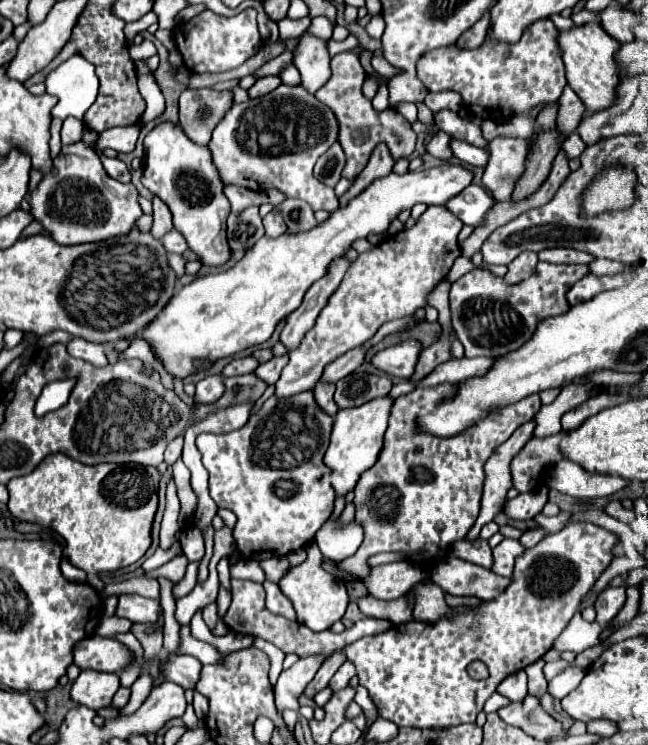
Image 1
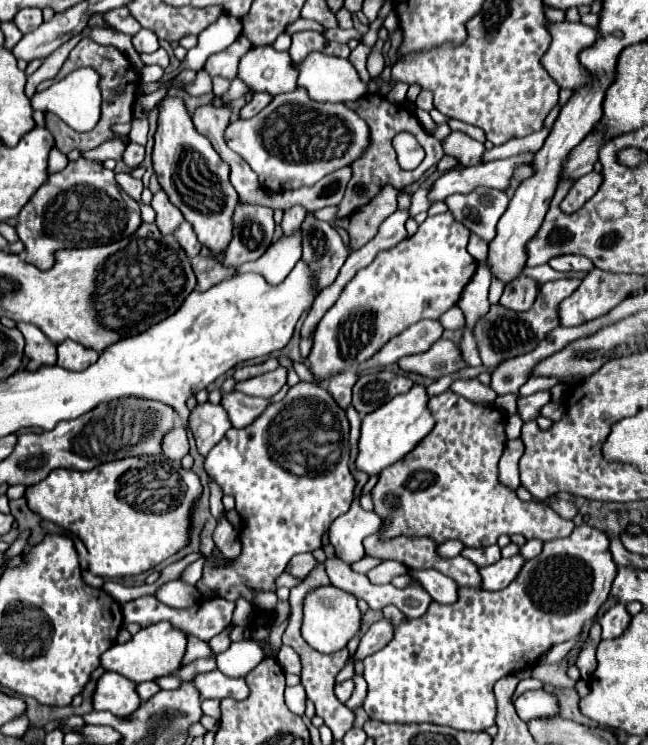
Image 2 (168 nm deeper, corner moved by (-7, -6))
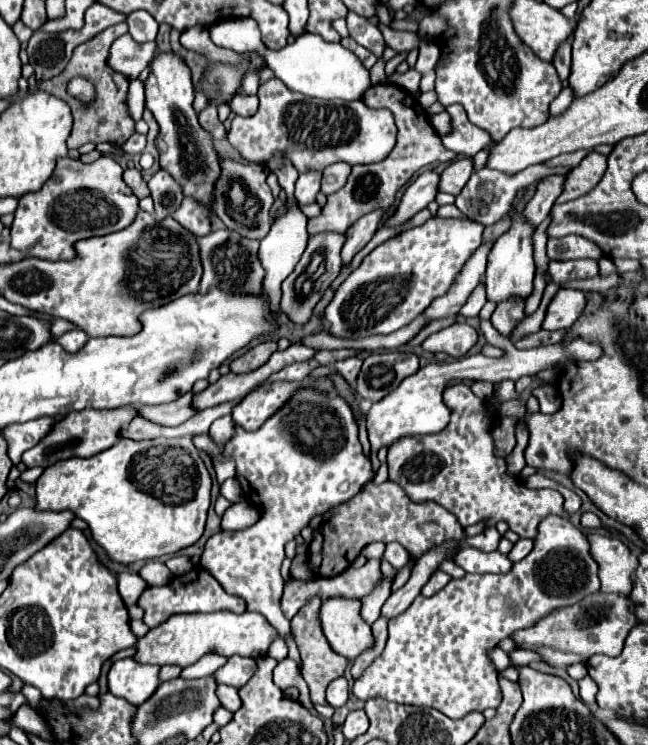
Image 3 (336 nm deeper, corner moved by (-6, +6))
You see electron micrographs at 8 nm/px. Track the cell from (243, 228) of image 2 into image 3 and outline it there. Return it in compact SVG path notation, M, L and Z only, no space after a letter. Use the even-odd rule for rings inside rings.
M220 158L220 164L222 164L222 176L216 182L214 204L212 204L214 214L226 224L228 230L240 232L240 236L244 238L262 240L272 226L270 208L274 204L274 196L266 184L268 168L252 162L232 160L232 158Z

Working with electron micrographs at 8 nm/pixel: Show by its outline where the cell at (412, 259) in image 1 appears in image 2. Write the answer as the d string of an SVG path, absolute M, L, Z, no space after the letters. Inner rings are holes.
M445 212L429 216L415 236L379 252L369 266L353 276L337 304L321 318L309 354L311 372L325 380L341 370L355 368L405 328L423 318L437 320L455 306L477 268L477 260L467 252L469 234L463 224L457 224Z

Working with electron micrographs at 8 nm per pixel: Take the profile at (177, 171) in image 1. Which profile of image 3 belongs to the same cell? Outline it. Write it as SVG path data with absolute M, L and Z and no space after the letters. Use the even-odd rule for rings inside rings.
M172 52L158 54L152 64L152 72L146 78L146 108L154 114L160 132L156 136L156 148L160 152L160 168L164 168L172 178L184 188L184 196L200 200L212 210L212 192L216 190L216 180L220 178L220 156L214 150L212 136L198 124L198 116L192 108L194 86L190 80L188 66Z

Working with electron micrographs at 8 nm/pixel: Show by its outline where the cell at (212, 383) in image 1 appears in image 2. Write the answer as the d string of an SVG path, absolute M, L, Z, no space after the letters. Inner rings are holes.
M231 392L231 394L223 394L221 404L229 412L229 420L235 428L247 428L249 424L253 424L253 420L257 420L265 412L271 400L245 396L241 392Z

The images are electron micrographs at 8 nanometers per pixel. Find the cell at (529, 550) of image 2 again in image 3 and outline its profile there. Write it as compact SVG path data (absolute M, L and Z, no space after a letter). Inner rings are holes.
M520 538L516 544L514 544L514 548L510 550L510 560L512 562L518 562L518 560L522 560L530 550L534 548L534 542L530 540L530 538Z

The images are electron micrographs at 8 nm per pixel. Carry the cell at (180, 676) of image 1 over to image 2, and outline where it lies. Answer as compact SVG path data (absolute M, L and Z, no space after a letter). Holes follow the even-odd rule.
M213 670L207 672L205 676L197 676L195 686L201 692L201 698L245 700L249 696L249 686L245 684L245 678L231 678L225 676L221 670Z

